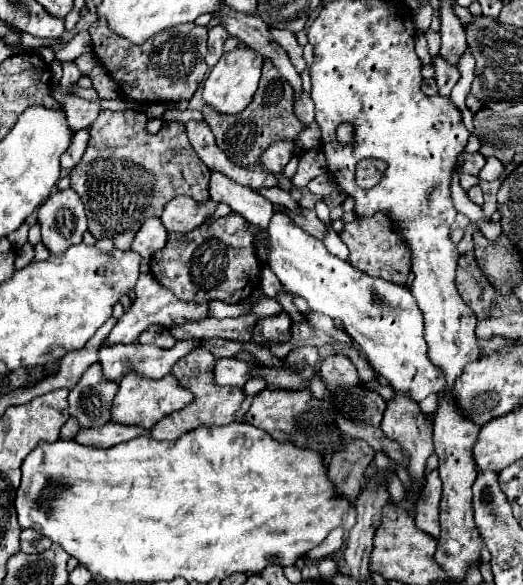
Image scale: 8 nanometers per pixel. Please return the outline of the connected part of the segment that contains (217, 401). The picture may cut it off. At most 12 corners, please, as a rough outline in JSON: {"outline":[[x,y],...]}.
{"outline":[[208,349],[182,357],[172,373],[194,403],[152,427],[158,441],[200,425],[228,425],[244,401],[242,387],[212,383]]}

